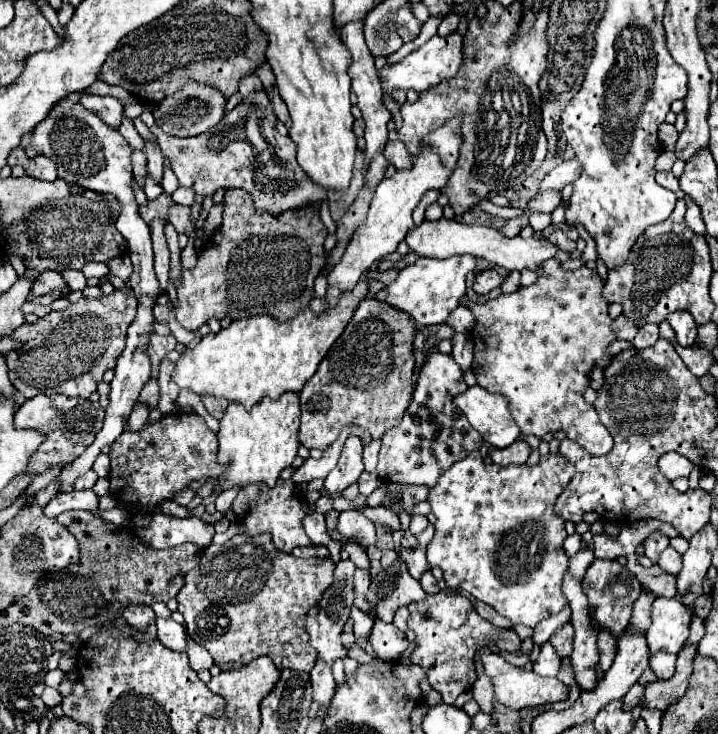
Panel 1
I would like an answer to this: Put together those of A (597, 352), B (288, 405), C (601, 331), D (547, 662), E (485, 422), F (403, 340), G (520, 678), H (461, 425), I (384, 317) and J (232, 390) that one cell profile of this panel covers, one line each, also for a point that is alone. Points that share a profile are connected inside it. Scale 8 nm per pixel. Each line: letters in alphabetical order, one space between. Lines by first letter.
A C
B
D
E
F I
G
H
J

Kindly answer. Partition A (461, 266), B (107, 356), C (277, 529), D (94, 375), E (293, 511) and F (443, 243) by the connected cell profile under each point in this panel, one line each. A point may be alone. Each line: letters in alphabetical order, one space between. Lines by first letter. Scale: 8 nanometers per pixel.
A
B D
C E
F

